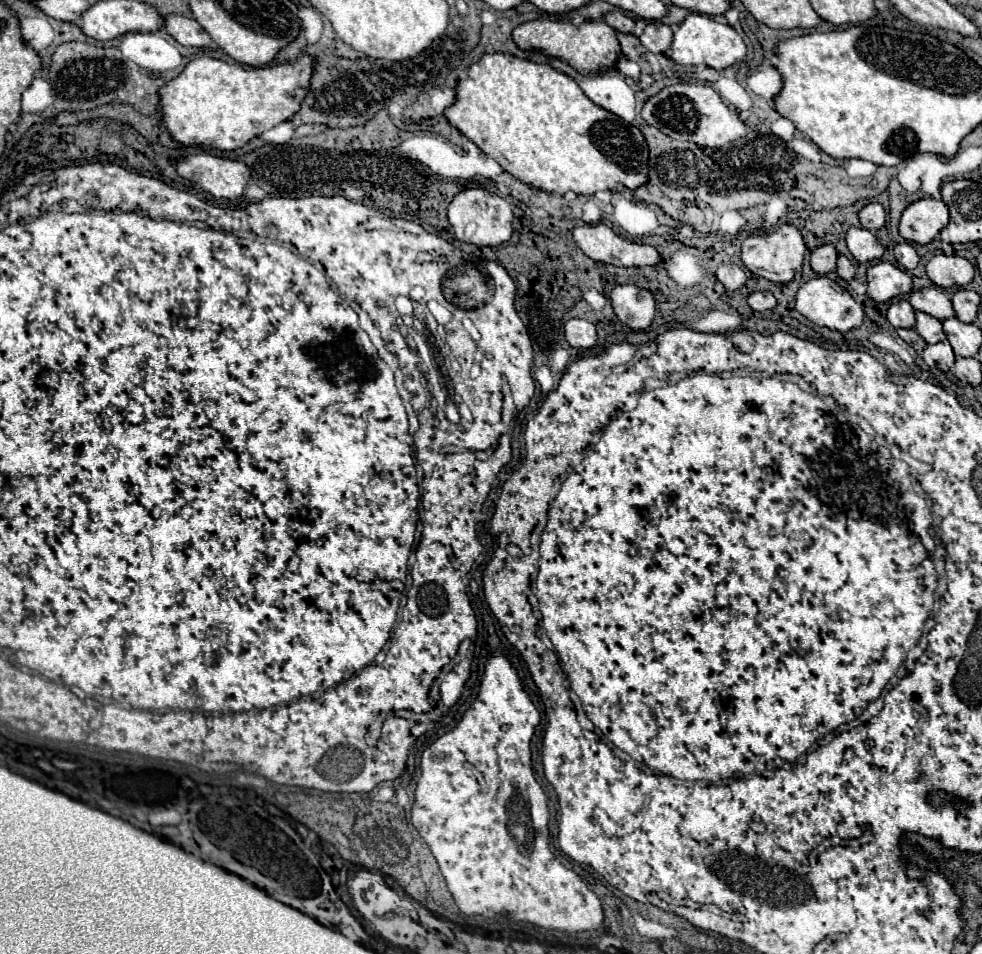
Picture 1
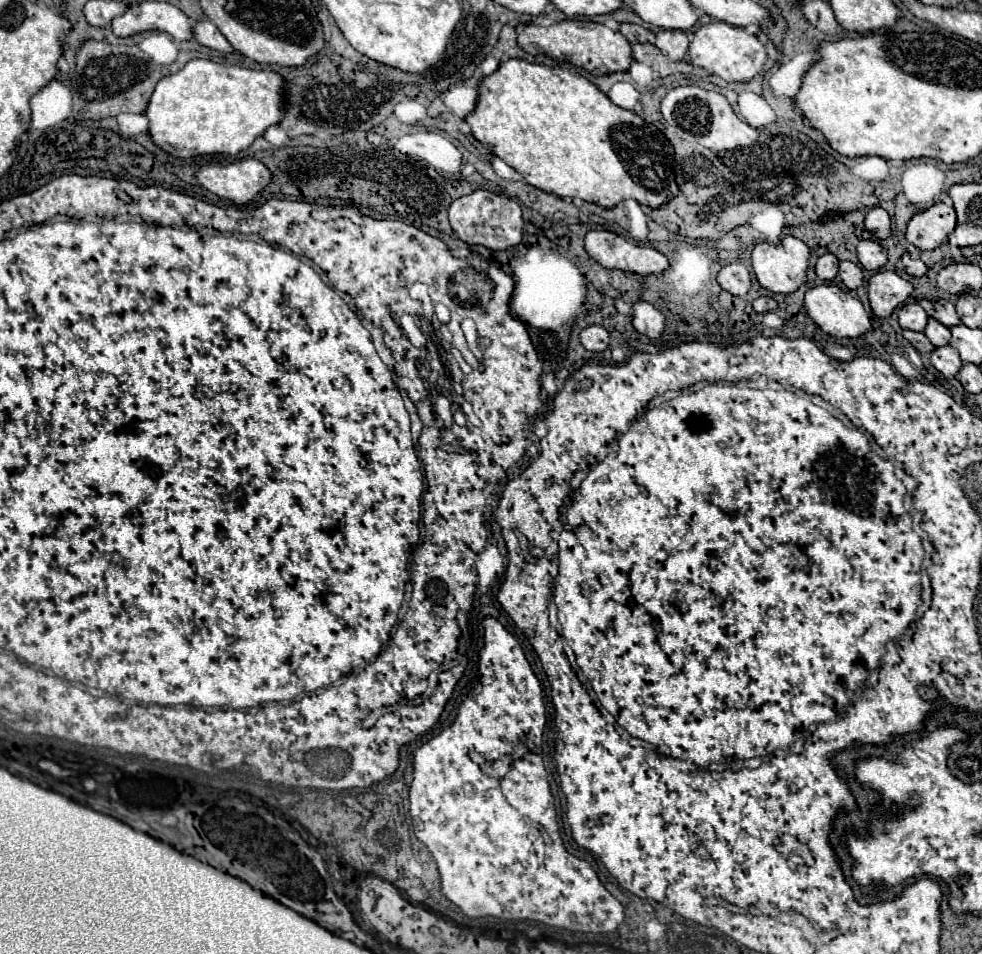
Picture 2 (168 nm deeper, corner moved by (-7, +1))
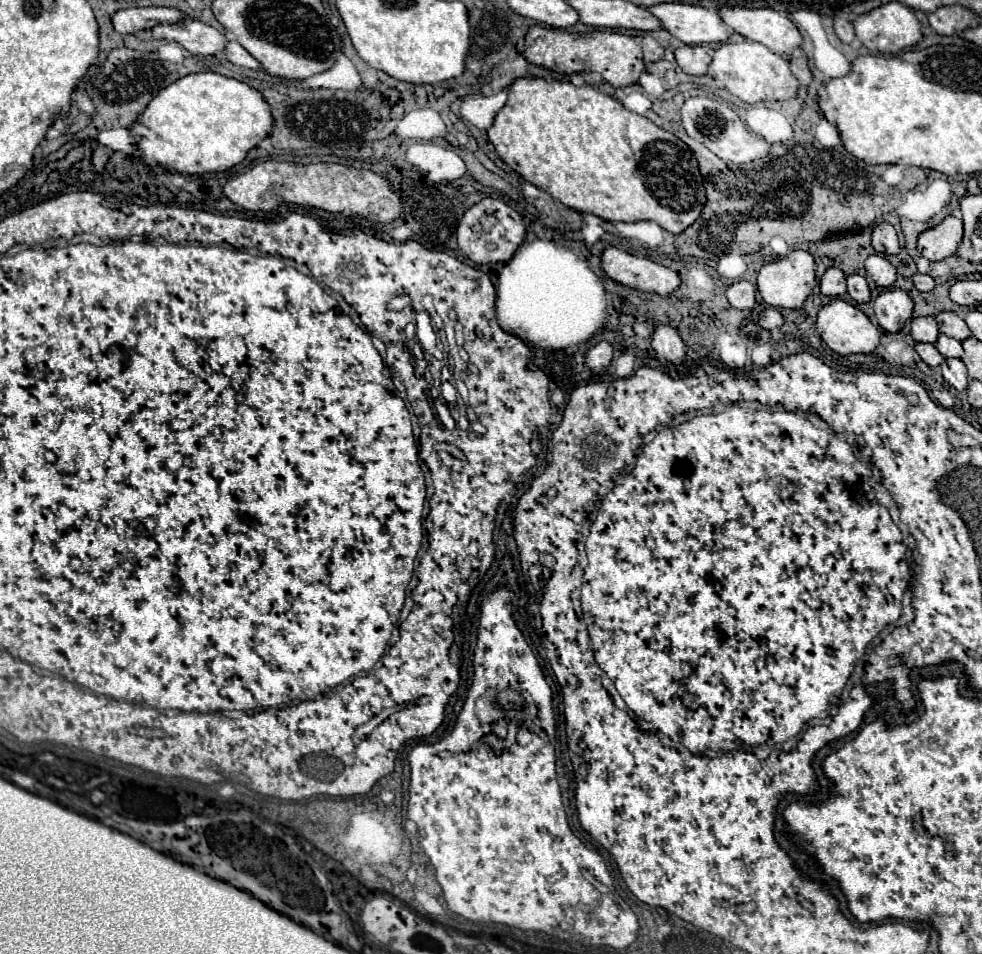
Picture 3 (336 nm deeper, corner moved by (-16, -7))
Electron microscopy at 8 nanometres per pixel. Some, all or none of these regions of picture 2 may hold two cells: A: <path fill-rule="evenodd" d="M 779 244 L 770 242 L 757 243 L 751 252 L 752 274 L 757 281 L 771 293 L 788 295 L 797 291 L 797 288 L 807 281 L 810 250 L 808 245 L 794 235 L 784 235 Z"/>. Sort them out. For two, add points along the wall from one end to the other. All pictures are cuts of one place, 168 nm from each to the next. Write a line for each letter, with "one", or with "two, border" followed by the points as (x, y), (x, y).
A: one

